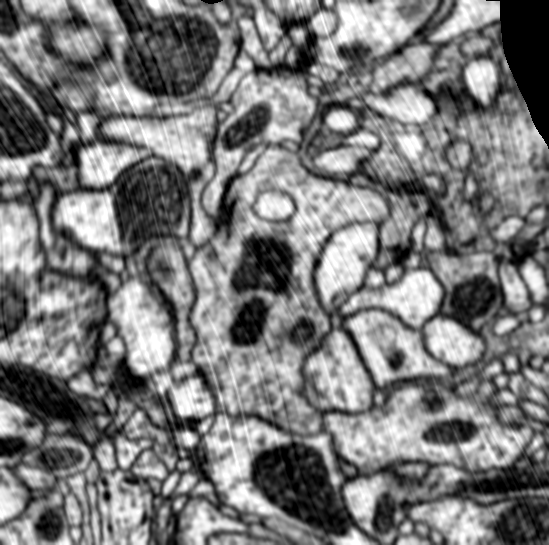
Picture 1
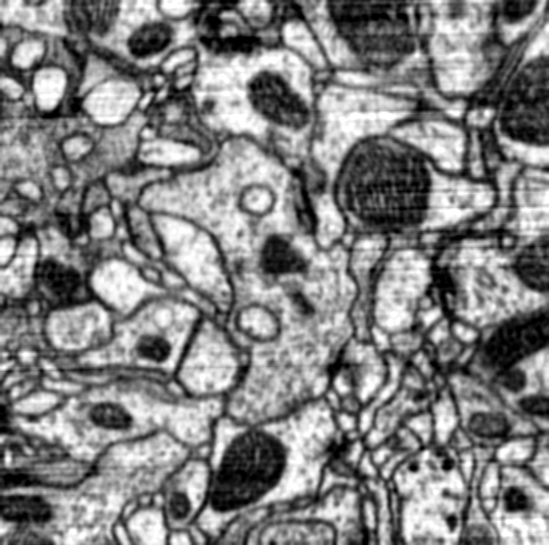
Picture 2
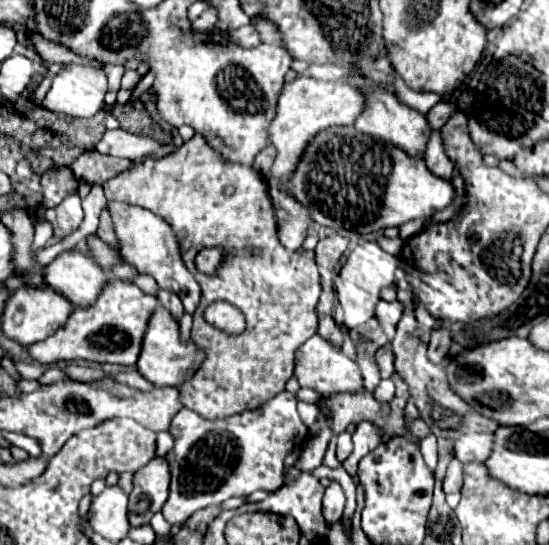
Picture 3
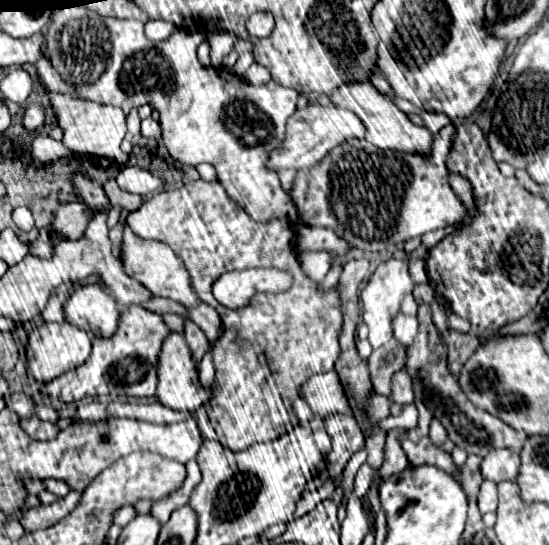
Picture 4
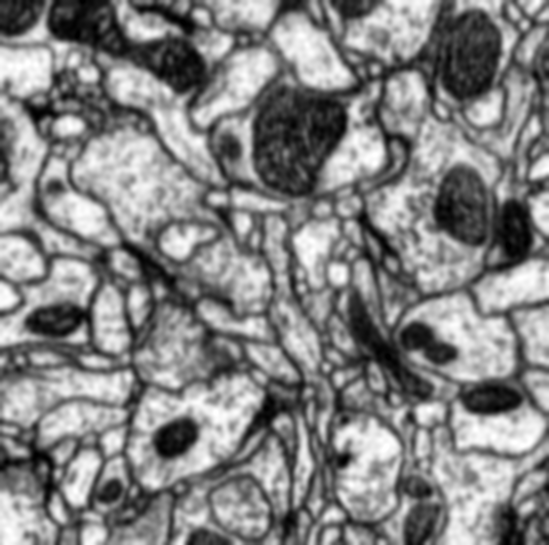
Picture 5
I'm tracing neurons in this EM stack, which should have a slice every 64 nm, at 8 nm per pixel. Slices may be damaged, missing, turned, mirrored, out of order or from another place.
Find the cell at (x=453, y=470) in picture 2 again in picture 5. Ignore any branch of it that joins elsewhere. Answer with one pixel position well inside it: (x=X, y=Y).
(x=367, y=459)

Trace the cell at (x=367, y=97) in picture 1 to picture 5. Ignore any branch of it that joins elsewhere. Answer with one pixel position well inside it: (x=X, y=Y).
(x=22, y=72)

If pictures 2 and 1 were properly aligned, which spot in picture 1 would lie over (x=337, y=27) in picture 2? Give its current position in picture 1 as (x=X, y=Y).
(x=209, y=62)

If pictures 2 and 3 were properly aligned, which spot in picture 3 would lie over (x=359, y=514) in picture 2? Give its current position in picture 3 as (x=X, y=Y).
(x=323, y=508)

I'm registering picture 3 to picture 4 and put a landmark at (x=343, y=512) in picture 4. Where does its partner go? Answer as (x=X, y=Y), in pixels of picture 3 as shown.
(x=324, y=481)

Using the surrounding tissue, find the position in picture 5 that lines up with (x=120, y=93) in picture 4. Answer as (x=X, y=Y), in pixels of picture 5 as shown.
(x=51, y=34)

